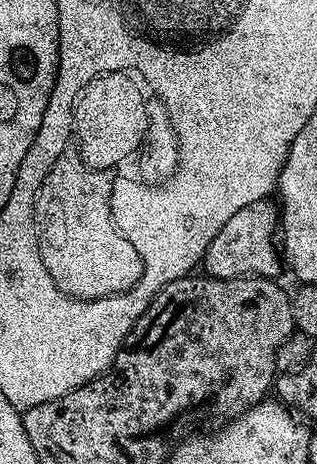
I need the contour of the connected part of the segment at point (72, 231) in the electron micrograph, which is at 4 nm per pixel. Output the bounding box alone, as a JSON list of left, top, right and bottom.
[37,153,143,299]

